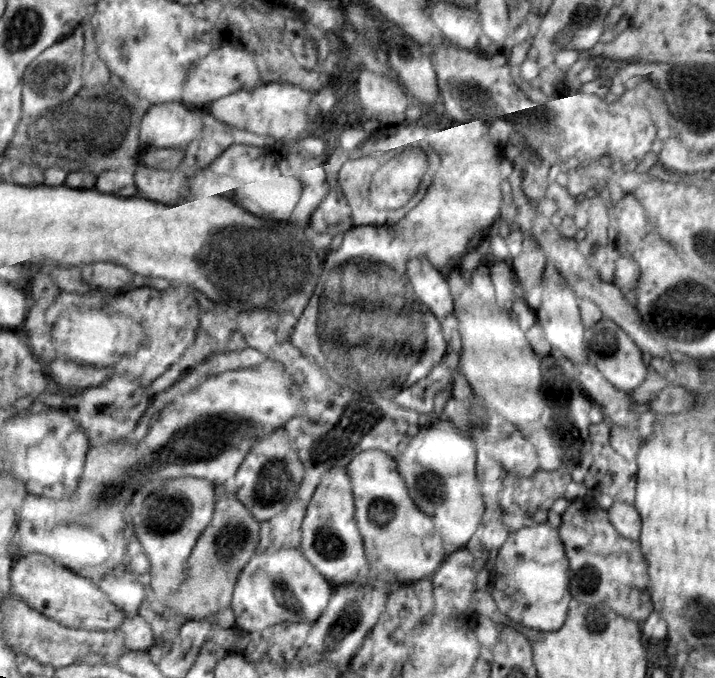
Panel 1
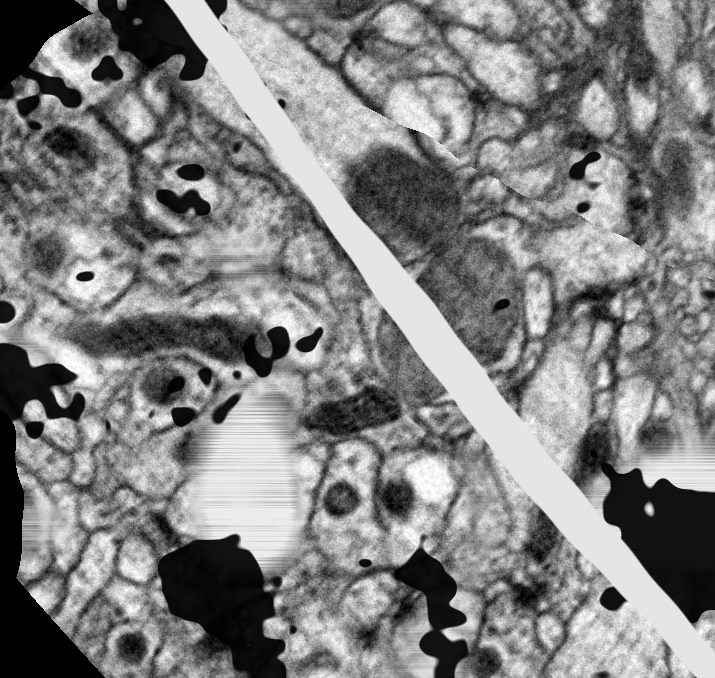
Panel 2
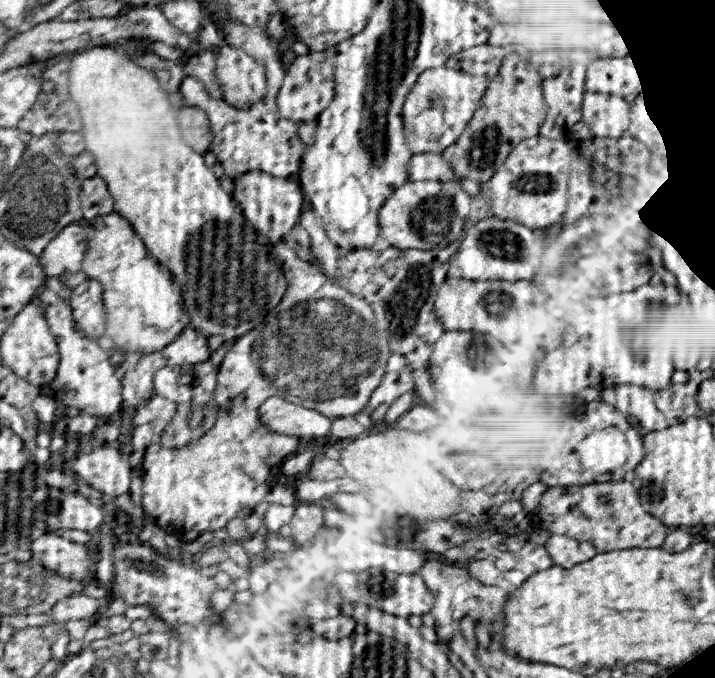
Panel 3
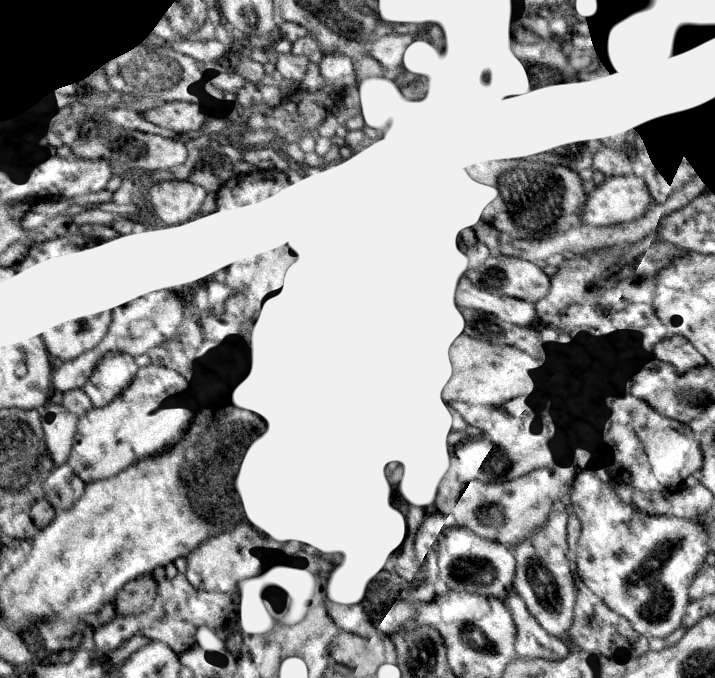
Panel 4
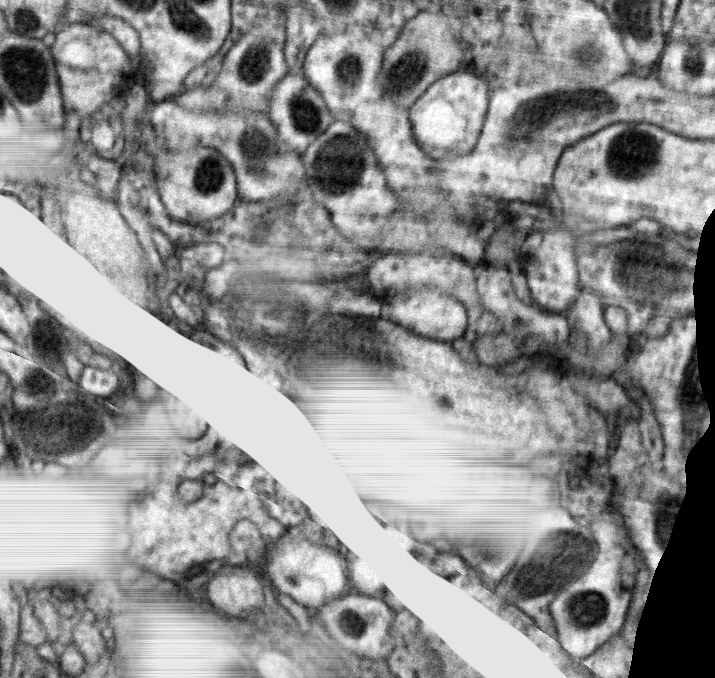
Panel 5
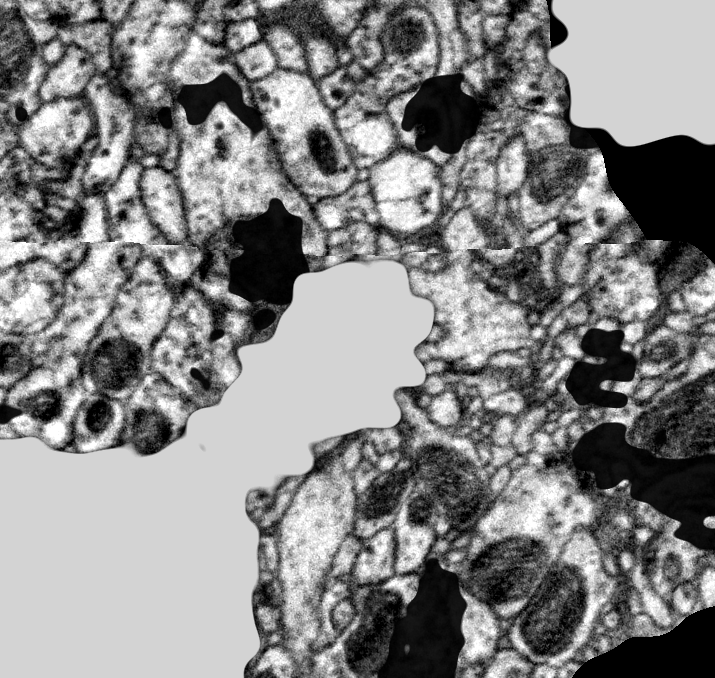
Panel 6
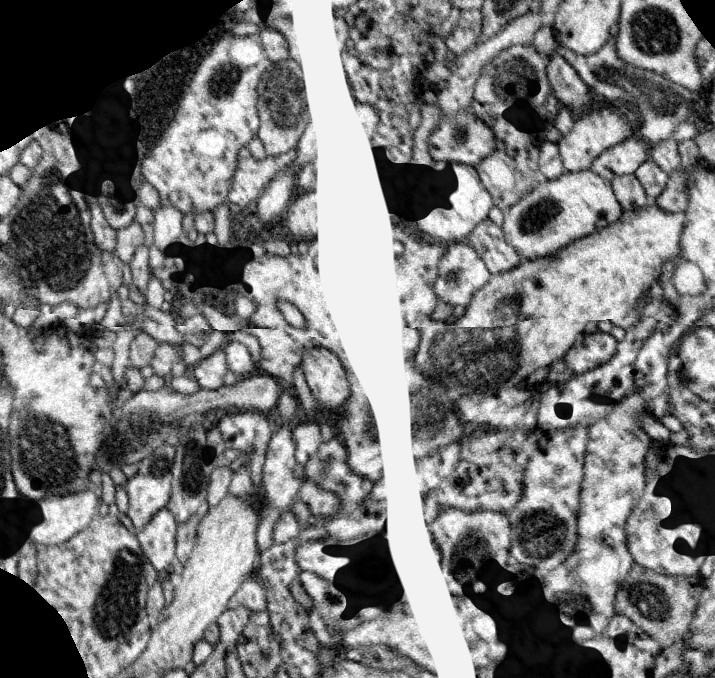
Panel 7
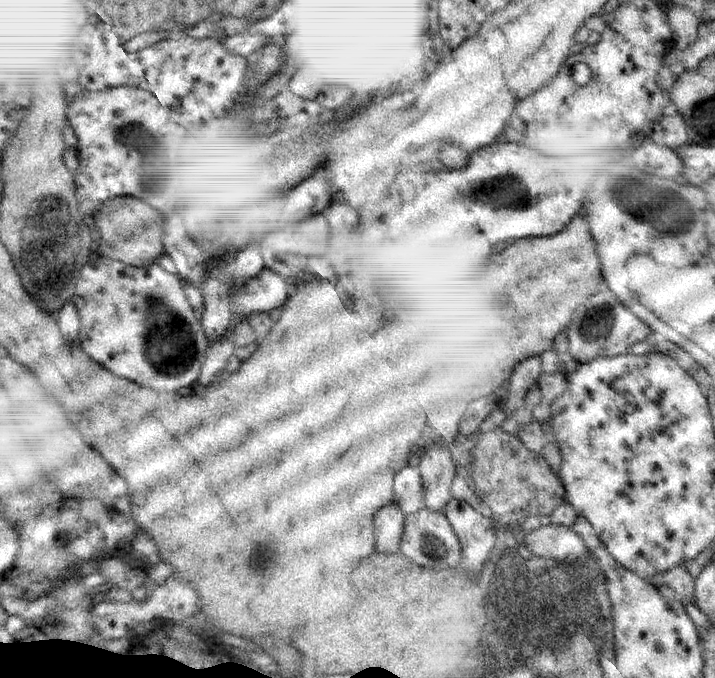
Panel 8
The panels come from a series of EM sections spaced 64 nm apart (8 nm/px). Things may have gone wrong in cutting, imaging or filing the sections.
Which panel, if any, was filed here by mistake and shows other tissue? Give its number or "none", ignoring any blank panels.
8

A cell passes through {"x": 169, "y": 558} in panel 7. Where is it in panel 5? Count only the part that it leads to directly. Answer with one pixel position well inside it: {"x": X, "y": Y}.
{"x": 2, "y": 309}

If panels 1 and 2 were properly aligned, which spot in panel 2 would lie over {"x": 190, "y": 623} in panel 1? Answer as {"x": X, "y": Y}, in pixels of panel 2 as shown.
{"x": 128, "y": 489}

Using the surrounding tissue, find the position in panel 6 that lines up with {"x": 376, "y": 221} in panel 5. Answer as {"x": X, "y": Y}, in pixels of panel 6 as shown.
{"x": 143, "y": 299}

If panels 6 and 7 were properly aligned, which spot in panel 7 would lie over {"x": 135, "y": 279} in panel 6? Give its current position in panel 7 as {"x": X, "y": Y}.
{"x": 579, "y": 452}

